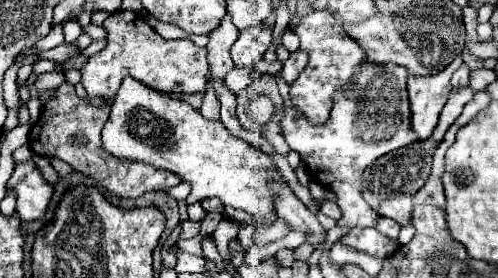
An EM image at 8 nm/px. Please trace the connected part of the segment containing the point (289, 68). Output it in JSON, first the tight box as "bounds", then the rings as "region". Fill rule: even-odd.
{"bounds":[282,50,308,84],"region":[[[296,50],[290,54],[290,58],[284,62],[284,68],[282,68],[282,74],[284,74],[284,80],[288,84],[292,84],[298,76],[300,76],[300,70],[304,70],[304,66],[308,64],[308,52],[304,50]]]}

